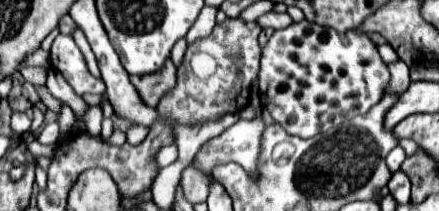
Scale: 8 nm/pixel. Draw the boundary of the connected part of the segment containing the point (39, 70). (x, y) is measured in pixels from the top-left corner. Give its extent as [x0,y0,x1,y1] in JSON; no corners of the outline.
[19,67,47,85]

